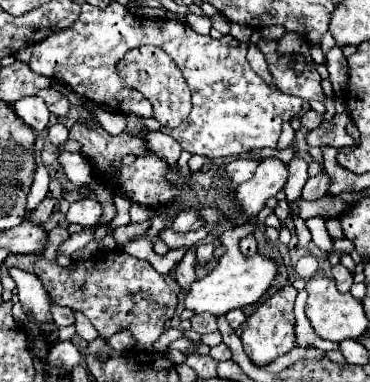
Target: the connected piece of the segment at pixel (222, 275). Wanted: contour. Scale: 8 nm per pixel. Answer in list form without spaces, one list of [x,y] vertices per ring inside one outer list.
[[[264,207],[258,215],[256,215],[251,223],[246,223],[242,227],[226,227],[218,233],[220,243],[224,245],[224,255],[220,257],[216,269],[212,273],[208,273],[206,277],[198,279],[192,283],[190,291],[184,297],[184,309],[190,309],[194,313],[212,313],[212,315],[224,315],[230,309],[238,309],[244,305],[252,305],[256,303],[266,289],[270,287],[270,283],[276,277],[276,263],[272,259],[254,255],[254,257],[244,257],[240,253],[240,239],[246,235],[254,234],[255,226],[258,222],[264,223],[268,215],[272,215],[274,209],[272,207]]]

